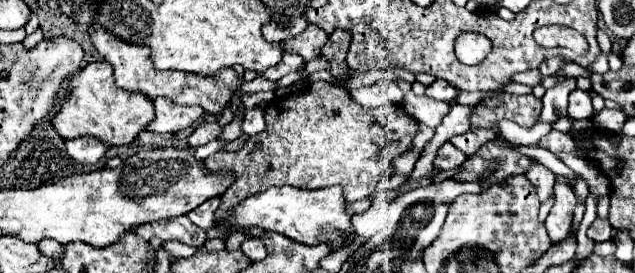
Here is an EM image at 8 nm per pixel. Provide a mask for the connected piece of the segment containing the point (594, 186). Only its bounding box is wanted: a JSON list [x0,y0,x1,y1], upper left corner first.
[556,153,610,219]

